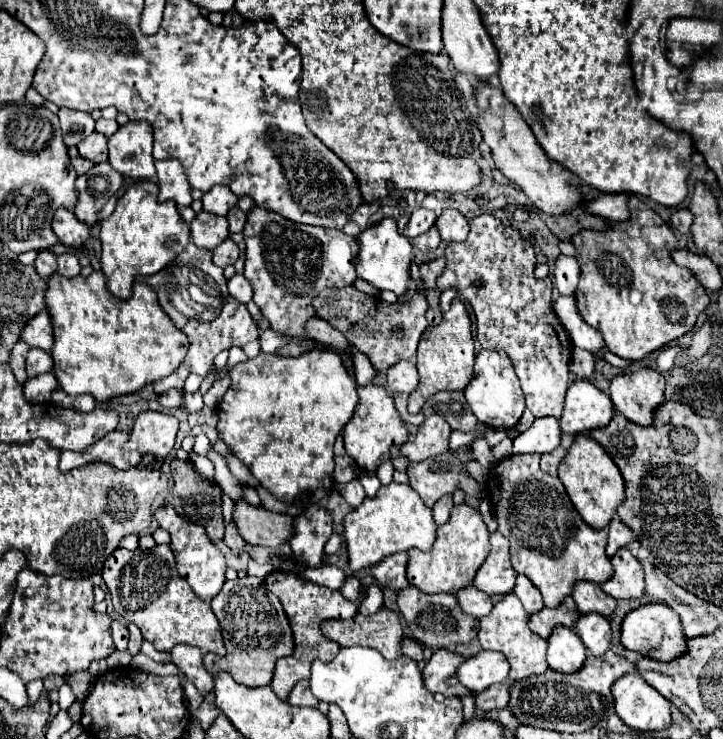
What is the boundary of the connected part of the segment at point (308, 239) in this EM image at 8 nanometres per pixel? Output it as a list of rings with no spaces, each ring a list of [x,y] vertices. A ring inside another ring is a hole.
[[[253,207],[247,213],[243,229],[247,243],[245,277],[253,285],[253,301],[261,309],[263,317],[271,321],[271,327],[285,333],[291,339],[305,339],[305,321],[315,315],[311,299],[325,287],[353,285],[357,239],[345,235],[341,229],[325,229],[303,223],[293,223],[279,213],[271,213],[265,207]]]

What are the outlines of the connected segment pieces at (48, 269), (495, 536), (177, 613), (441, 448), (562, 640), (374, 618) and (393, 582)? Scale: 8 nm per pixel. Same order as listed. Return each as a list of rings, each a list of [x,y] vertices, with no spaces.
[[[41,251],[35,259],[35,269],[39,273],[39,277],[47,279],[49,275],[53,275],[57,271],[57,261],[55,261],[55,255],[51,251]]]
[[[495,531],[491,533],[491,553],[479,567],[473,585],[485,591],[487,595],[505,595],[513,591],[515,577],[517,573],[509,563],[509,541],[505,541],[505,537]]]
[[[155,545],[149,551],[115,549],[103,565],[103,581],[113,597],[113,609],[129,623],[135,623],[157,651],[171,651],[177,643],[187,643],[203,649],[203,653],[225,653],[219,621],[211,605],[199,599],[177,573],[169,545]]]
[[[431,415],[419,425],[415,437],[409,439],[405,445],[401,445],[401,453],[409,461],[423,461],[427,457],[447,453],[449,433],[451,433],[449,423],[439,415]]]
[[[561,625],[555,627],[553,633],[547,639],[547,663],[551,669],[559,673],[573,673],[581,669],[585,661],[585,645],[583,641],[573,633],[573,629]]]
[[[385,607],[375,615],[357,613],[351,619],[325,619],[321,631],[341,647],[373,647],[385,659],[397,659],[401,655],[403,627],[397,613]]]
[[[395,553],[379,561],[371,567],[373,577],[387,589],[401,591],[409,587],[409,581],[405,577],[405,565],[407,565],[407,553]]]

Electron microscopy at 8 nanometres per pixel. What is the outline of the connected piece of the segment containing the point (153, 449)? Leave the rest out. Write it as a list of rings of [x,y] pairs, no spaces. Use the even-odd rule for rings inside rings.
[[[145,411],[135,419],[129,441],[123,445],[125,451],[155,453],[159,457],[167,457],[175,445],[175,435],[179,429],[179,421],[173,415]]]

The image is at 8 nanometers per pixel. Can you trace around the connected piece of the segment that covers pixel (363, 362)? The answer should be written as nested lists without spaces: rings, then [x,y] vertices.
[[[359,349],[353,351],[353,365],[355,365],[355,377],[357,377],[357,385],[367,385],[373,377],[375,377],[375,369],[369,361],[369,357],[365,353],[361,353]]]

